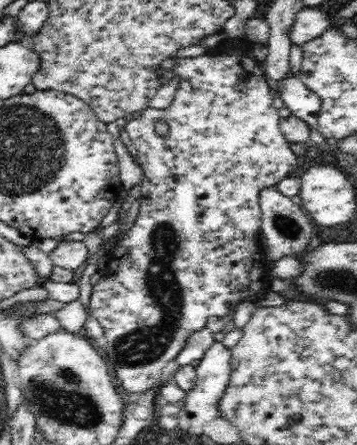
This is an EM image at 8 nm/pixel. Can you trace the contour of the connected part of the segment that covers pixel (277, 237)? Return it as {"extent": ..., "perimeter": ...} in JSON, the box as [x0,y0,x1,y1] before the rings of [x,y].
{"extent":[259,186,313,262],"perimeter":[[[275,186],[261,190],[259,204],[262,213],[260,230],[263,236],[267,238],[267,253],[265,256],[273,262],[290,254],[301,256],[309,246],[311,234],[313,234],[313,225],[299,204],[295,204],[291,198],[279,192]]]}

